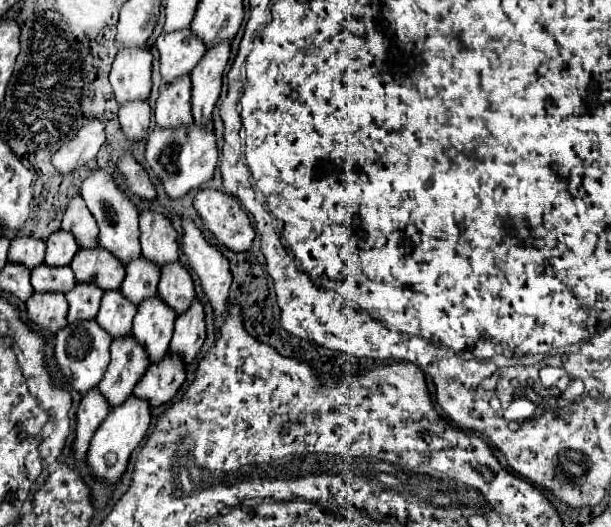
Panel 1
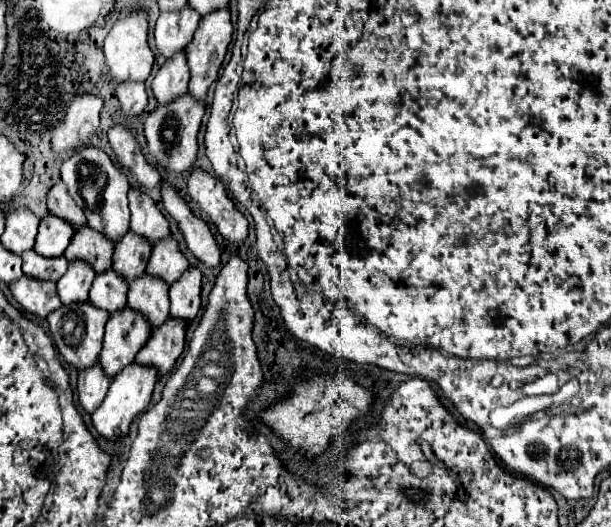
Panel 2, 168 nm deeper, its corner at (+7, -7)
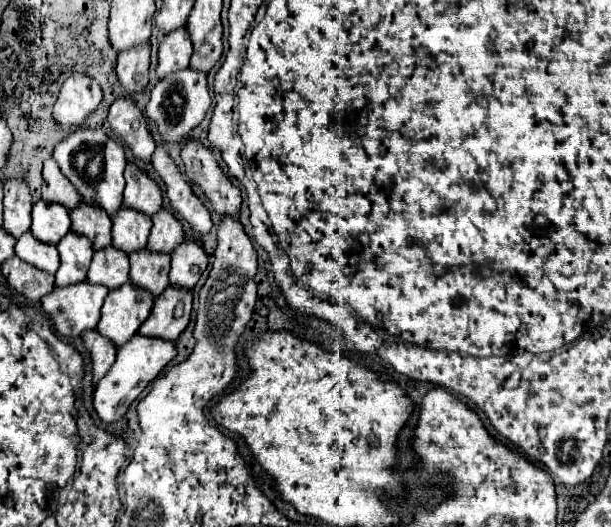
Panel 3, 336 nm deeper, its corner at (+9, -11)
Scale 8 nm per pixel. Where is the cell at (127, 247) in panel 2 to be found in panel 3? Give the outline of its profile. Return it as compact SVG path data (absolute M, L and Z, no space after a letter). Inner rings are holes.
M121 205L117 215L111 215L113 221L113 245L123 249L125 253L143 249L149 239L151 219L141 215L141 211L129 211L129 207Z

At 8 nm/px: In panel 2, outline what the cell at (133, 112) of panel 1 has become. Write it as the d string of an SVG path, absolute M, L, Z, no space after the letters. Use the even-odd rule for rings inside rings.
M121 83L117 85L117 99L125 117L139 117L147 107L147 93L143 83Z

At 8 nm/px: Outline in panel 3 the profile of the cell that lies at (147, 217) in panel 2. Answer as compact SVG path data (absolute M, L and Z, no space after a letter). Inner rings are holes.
M127 161L125 181L127 181L125 197L123 197L125 205L129 205L131 209L137 209L149 217L161 209L161 203L163 203L161 187L155 183L155 179L151 175L141 171L133 161Z

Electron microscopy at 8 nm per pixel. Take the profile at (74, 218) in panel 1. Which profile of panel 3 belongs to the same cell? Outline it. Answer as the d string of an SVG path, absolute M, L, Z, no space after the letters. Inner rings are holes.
M53 157L43 163L43 199L47 203L61 203L67 209L77 207L77 203L81 201L81 195L77 195L73 183L65 179Z

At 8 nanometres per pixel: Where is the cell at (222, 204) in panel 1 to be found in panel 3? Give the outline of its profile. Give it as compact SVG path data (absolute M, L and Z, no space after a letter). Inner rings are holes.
M187 139L181 149L181 159L185 163L187 177L191 177L203 189L213 209L219 215L237 217L241 207L241 189L235 187L231 179L221 171L211 149L195 139Z

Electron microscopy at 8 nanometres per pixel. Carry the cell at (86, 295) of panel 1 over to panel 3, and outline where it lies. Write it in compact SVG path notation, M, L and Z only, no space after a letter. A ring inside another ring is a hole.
M69 231L65 239L57 245L59 255L61 255L61 267L55 273L55 283L57 285L69 285L69 283L79 283L87 277L87 269L93 257L93 245L89 239L83 235L77 235L75 231Z

